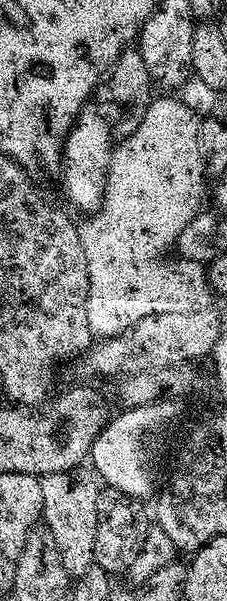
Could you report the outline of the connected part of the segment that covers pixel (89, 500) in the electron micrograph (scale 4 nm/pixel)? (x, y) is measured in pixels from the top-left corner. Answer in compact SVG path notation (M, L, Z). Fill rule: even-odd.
M64 471L40 476L43 489L43 509L41 510L43 523L51 529L51 537L59 549L63 569L67 569L71 577L87 573L87 569L94 566L97 502L102 497L102 492L97 491L98 480L92 474L89 474L90 476L77 474L81 473Z

